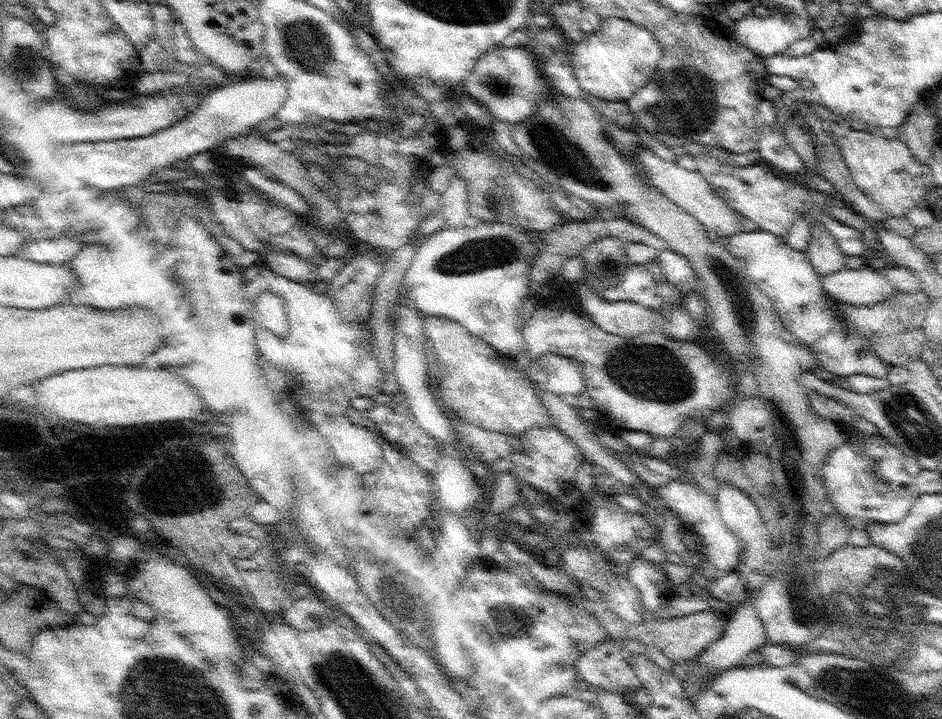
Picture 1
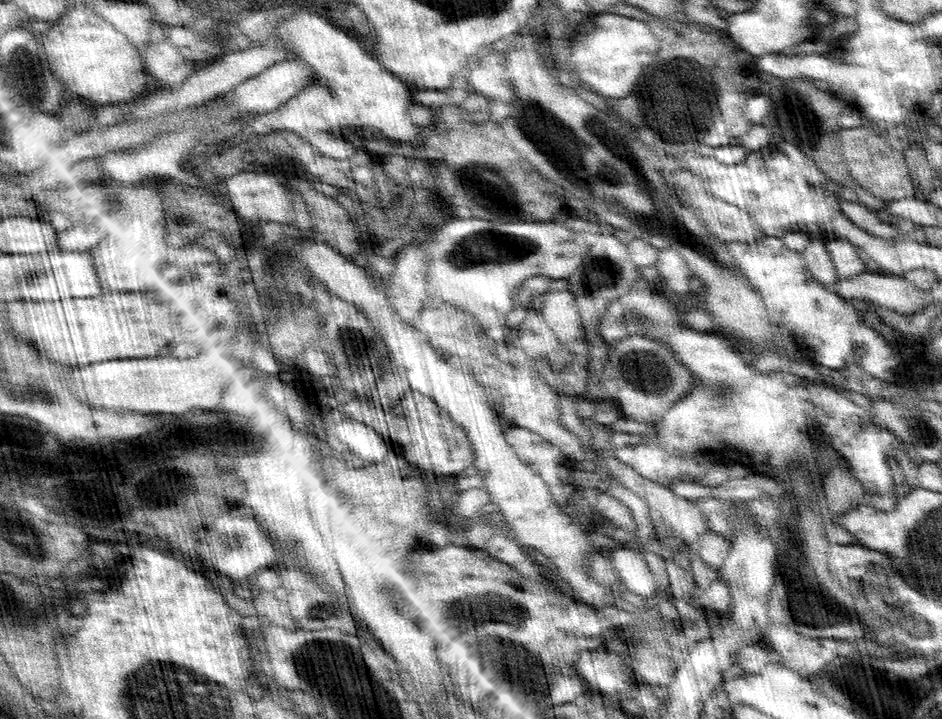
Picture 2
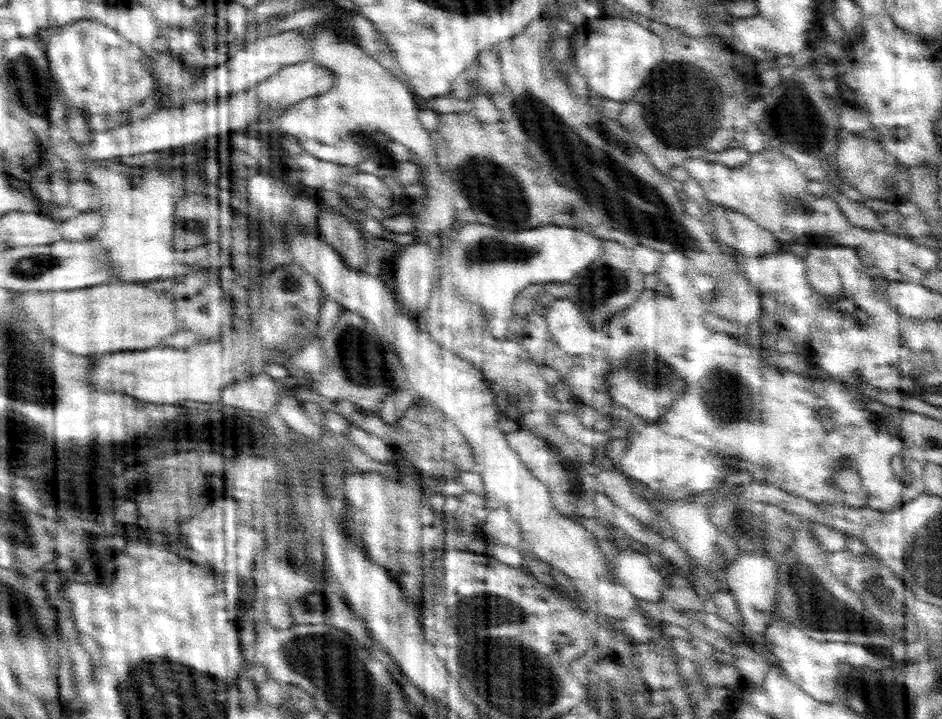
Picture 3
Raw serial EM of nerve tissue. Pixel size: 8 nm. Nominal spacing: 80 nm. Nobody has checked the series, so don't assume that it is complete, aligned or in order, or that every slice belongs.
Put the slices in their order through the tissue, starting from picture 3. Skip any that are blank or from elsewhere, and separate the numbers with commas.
3, 2, 1

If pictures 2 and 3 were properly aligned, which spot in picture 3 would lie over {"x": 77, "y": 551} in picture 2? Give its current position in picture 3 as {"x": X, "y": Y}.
{"x": 72, "y": 545}

